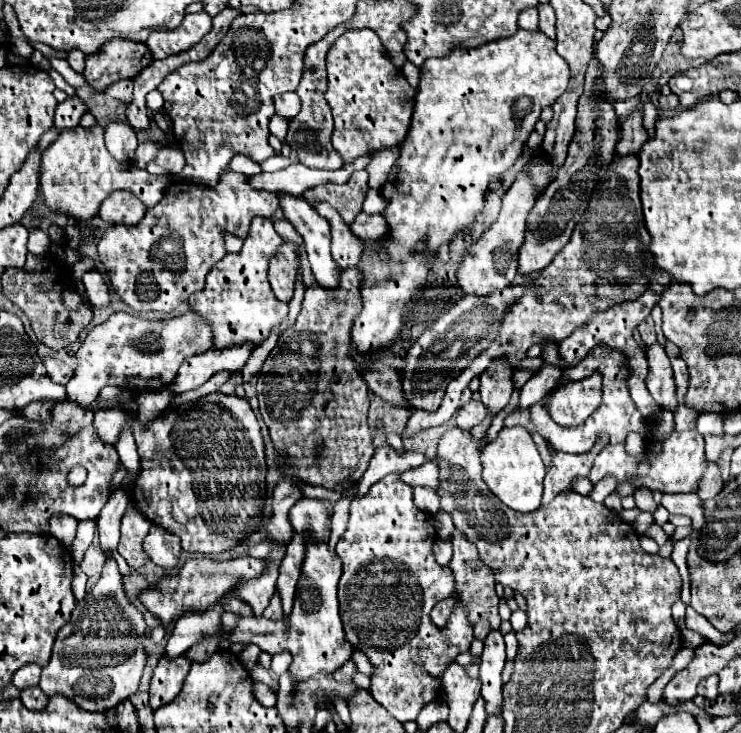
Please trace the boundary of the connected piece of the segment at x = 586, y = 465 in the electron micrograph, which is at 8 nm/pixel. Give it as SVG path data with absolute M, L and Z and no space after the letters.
M553 452L551 466L545 476L545 494L543 504L549 504L555 494L571 490L571 480L577 476L587 476L593 466L593 456L587 454L565 454Z

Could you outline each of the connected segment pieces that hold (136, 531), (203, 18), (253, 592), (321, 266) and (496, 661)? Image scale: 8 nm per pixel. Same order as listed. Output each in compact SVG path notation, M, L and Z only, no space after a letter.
M131 504L127 508L127 514L121 520L121 540L117 548L131 568L139 568L147 560L147 554L141 548L141 542L149 534L149 528L151 528L151 522L147 522L147 518L143 518L143 514L135 510L135 504Z
M207 12L185 14L183 22L175 30L153 30L147 38L147 46L153 58L167 58L171 54L179 54L191 46L195 46L209 30L211 16Z
M279 546L275 548L271 554L269 554L269 568L263 572L263 576L259 576L257 580L251 580L251 582L243 582L243 586L235 586L235 592L251 604L251 608L255 610L257 616L263 614L263 610L267 608L269 604L269 598L271 594L275 592L275 582L277 582L277 568L281 564L281 558L285 554L285 546Z
M279 192L277 198L283 216L305 240L305 252L311 262L315 280L321 286L335 286L335 282L339 282L339 270L329 248L329 222L325 218L319 218L319 214L313 214L313 208L307 206L307 202L301 196Z
M491 630L485 638L485 648L481 654L481 694L487 698L487 714L497 714L501 710L501 672L505 666L505 642L499 630Z

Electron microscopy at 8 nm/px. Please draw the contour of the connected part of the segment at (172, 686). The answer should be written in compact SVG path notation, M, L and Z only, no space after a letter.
M179 658L175 662L163 662L159 660L153 678L151 678L151 688L149 688L149 706L151 710L157 710L159 706L171 702L175 694L179 694L183 680L189 672L191 662L187 658Z

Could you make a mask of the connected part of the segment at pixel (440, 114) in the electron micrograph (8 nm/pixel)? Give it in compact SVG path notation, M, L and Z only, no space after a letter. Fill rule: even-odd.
M521 28L511 38L487 42L487 46L479 48L459 48L447 58L431 58L421 66L411 126L405 140L399 144L399 158L391 168L389 180L381 188L387 202L381 216L387 220L389 230L385 238L371 242L359 260L363 276L359 294L363 308L351 326L351 342L357 346L357 356L375 354L379 348L387 348L397 340L407 304L419 290L423 290L439 248L451 244L459 232L473 224L475 216L485 206L489 184L507 172L523 154L525 142L533 132L541 110L551 106L559 94L563 94L567 82L569 66L555 52L555 42L543 32L531 34ZM419 244L423 244L421 252L415 250ZM379 248L391 256L389 262L379 258Z

